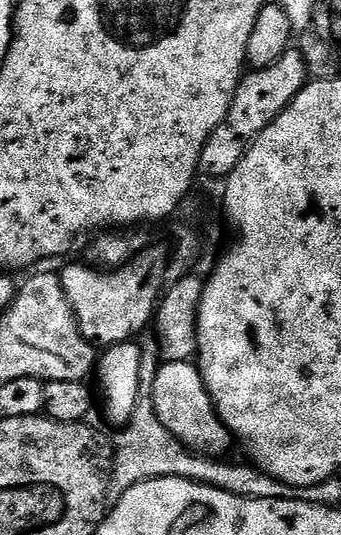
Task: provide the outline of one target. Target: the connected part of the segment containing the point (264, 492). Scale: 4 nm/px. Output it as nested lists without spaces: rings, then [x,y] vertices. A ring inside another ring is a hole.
[[[145,344],[141,355],[140,396],[137,399],[136,409],[128,424],[116,433],[117,437],[114,437],[114,468],[110,481],[115,488],[117,485],[117,490],[129,489],[139,481],[149,481],[159,477],[181,477],[187,481],[199,481],[201,485],[221,489],[230,495],[242,495],[254,499],[278,499],[289,496],[290,486],[266,475],[256,468],[255,464],[227,465],[227,460],[197,455],[191,449],[187,449],[177,437],[170,435],[170,431],[162,427],[154,411],[152,384],[157,368],[158,350],[155,344]]]

